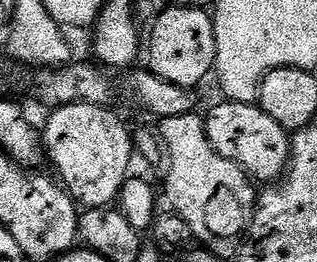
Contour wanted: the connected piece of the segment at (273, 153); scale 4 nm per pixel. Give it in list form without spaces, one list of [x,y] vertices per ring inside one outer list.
[[[220,100],[206,114],[206,125],[208,143],[222,156],[226,156],[226,160],[243,168],[257,183],[271,183],[287,171],[288,159],[292,157],[289,131],[284,130],[274,116],[266,116],[260,105]]]

